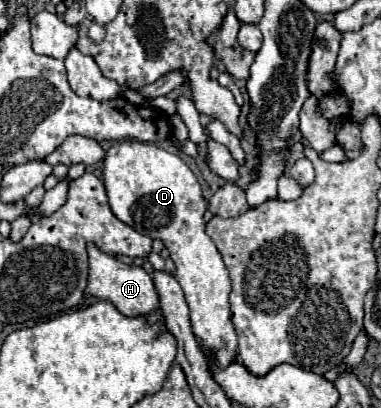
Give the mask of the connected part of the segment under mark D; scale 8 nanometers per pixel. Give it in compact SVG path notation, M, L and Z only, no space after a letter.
M120 140L106 150L102 176L114 216L136 232L162 240L170 250L170 258L176 264L174 278L184 290L194 336L208 358L220 368L228 368L238 356L238 338L228 306L230 278L216 244L204 232L202 216L206 202L194 172L178 154L158 148L156 144Z

